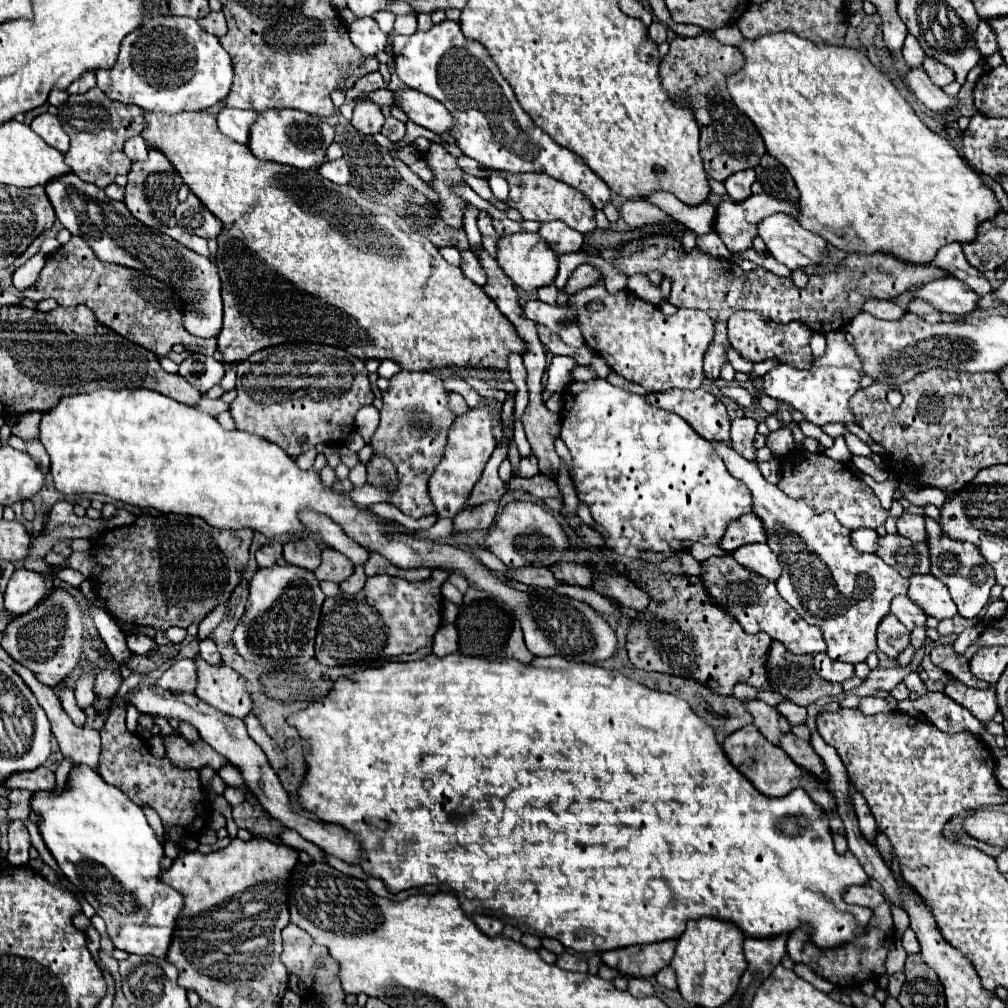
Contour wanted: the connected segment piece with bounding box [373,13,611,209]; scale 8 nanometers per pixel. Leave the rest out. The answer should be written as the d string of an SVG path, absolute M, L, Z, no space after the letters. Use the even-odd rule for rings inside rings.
M375 13L373 17L381 31L393 39L393 59L399 79L411 89L441 101L451 111L455 125L449 135L457 141L467 157L485 167L503 169L509 173L547 173L575 187L597 209L603 209L611 193L605 181L599 179L583 159L557 145L531 121L481 43L467 39L461 33L459 23L447 19L439 25L433 25L425 33L417 31L415 35L399 35L393 28L395 18L393 13Z

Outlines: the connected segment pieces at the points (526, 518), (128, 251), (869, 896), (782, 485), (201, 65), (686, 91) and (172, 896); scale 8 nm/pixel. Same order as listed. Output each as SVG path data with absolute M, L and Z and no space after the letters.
M511 501L495 517L495 523L487 529L485 543L489 551L499 557L507 567L551 567L563 559L563 551L569 547L569 539L563 533L559 521L541 505L531 501Z
M73 173L47 183L45 191L63 227L69 229L73 235L83 237L101 261L139 269L167 283L187 305L183 327L191 335L215 337L221 331L221 319L223 319L221 283L217 267L209 259L197 255L195 251L183 247L181 243L163 233L153 233L149 227L139 223L127 211L123 201L109 199L101 187L85 183Z
M863 885L863 887L849 887L843 893L843 899L847 903L855 903L855 905L865 905L873 909L873 917L867 925L867 933L863 937L857 937L855 941L851 941L849 945L841 945L835 949L819 949L815 947L809 937L807 937L807 929L797 929L789 935L787 939L787 955L795 961L795 963L803 963L807 967L813 969L813 973L817 973L819 977L831 981L833 985L847 985L853 987L865 979L877 979L881 975L887 973L885 969L885 959L889 953L889 943L893 939L893 915L891 915L891 905L885 901L885 897L875 891L871 885Z
M801 449L801 455L797 451L791 451L785 457L785 461L791 463L791 475L781 475L777 487L789 497L803 497L819 511L831 509L835 517L841 521L841 525L847 525L847 529L851 531L861 529L861 527L877 529L885 525L885 521L889 519L889 511L881 507L873 489L861 479L857 479L855 473L845 463L833 461L821 451L809 453L805 449Z
M153 15L121 43L121 53L111 69L97 69L97 87L113 101L133 103L145 111L201 111L221 103L229 93L233 65L217 37L203 33L195 19Z
M701 33L697 37L675 37L667 57L659 67L661 85L669 97L677 97L695 115L701 129L701 157L705 161L705 171L717 181L725 181L737 171L757 167L765 155L765 145L755 125L747 115L735 109L725 89L725 77L735 73L739 65L743 65L743 55L737 51L737 47L723 45L709 33Z
M77 765L69 773L69 789L55 795L47 791L37 791L31 799L31 809L35 805L37 825L45 845L55 857L61 871L69 881L83 893L87 903L95 907L97 915L107 923L107 933L117 949L137 955L165 957L173 939L173 929L179 913L183 911L183 895L159 879L161 859L165 857L163 845L157 833L147 823L143 809L135 805L123 791L107 785L99 773L87 769L87 765Z

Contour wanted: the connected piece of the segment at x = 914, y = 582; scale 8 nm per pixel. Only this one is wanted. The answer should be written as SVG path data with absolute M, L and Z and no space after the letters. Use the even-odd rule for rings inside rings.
M913 575L909 579L909 597L931 617L945 619L955 617L955 601L951 601L951 595L947 593L947 585L943 581L937 581L935 575Z

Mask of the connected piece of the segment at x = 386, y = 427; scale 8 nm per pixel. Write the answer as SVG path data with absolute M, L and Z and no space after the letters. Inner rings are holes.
M401 371L391 377L391 387L383 393L381 421L369 445L373 449L373 455L383 455L395 465L399 483L393 489L383 489L365 483L363 487L349 491L351 499L361 507L389 501L405 515L411 515L415 519L433 513L435 507L427 493L427 481L443 455L449 429L447 425L451 425L453 419L455 415L449 411L447 391L443 387L441 377L429 371Z

